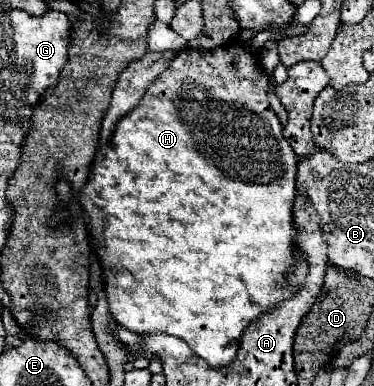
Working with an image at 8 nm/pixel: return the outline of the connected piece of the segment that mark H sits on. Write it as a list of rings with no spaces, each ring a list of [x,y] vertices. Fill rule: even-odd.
[[[233,41],[213,51],[197,51],[197,49],[183,49],[179,55],[169,63],[169,67],[151,83],[147,93],[143,95],[139,107],[131,111],[125,121],[119,121],[115,133],[111,137],[111,145],[107,149],[99,149],[95,161],[91,165],[91,177],[81,189],[81,205],[83,211],[89,215],[87,229],[91,235],[91,243],[95,253],[101,257],[105,265],[105,289],[109,297],[109,309],[125,329],[133,333],[167,333],[173,337],[183,339],[199,357],[203,357],[213,369],[227,367],[235,361],[239,341],[245,329],[255,323],[263,313],[275,309],[277,303],[287,301],[299,293],[305,285],[305,277],[309,273],[309,263],[301,247],[297,245],[299,229],[293,221],[293,203],[295,203],[295,177],[297,177],[297,157],[281,133],[281,123],[275,111],[269,107],[267,101],[267,85],[269,77],[263,71],[257,55],[259,51],[253,49],[245,41]],[[193,89],[205,89],[207,99],[199,101],[193,97]]]

